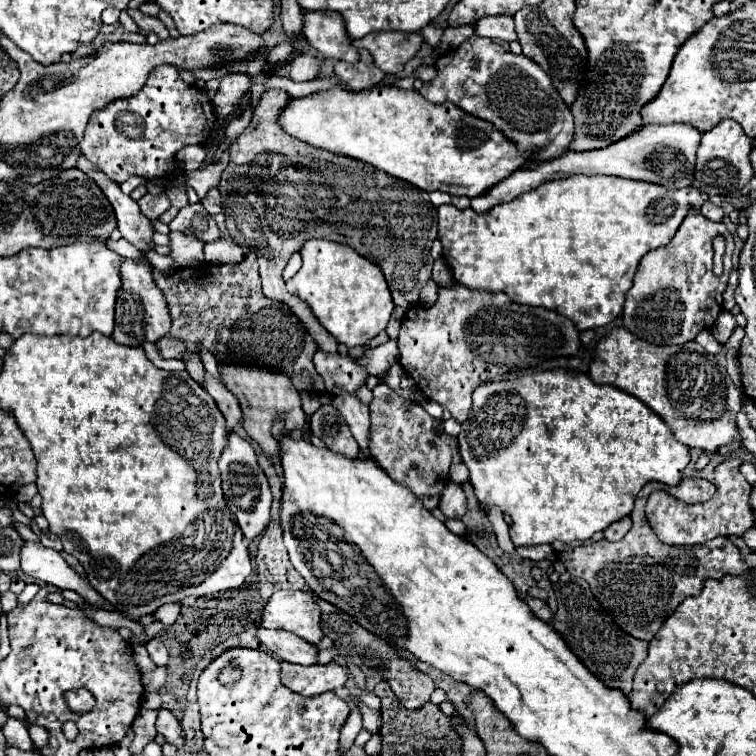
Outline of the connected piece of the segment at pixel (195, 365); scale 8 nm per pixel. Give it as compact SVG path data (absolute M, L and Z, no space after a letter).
M187 354L185 358L183 358L183 362L185 362L185 370L191 374L191 378L195 380L195 382L201 382L201 378L203 378L203 364L201 364L201 360L199 360L199 356L197 354Z

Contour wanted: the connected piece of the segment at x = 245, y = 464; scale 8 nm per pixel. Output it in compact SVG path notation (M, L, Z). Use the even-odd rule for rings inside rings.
M229 434L227 448L219 458L219 470L223 480L223 496L229 510L237 516L237 522L247 540L255 540L269 524L269 508L271 508L271 490L263 470L257 464L257 456L253 446L237 434Z

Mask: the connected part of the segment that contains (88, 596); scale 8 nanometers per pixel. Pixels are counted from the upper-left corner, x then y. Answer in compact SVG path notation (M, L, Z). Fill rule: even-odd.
M23 540L21 570L41 584L77 592L93 608L103 608L107 604L105 598L101 598L101 594L97 594L83 576L79 576L73 568L67 566L67 562L61 558L59 552L45 548L41 542Z

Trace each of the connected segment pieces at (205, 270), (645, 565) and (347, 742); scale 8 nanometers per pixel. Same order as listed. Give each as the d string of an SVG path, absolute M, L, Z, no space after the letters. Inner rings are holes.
M255 252L245 254L239 264L201 264L169 274L153 270L153 278L171 314L171 330L157 342L163 358L183 358L189 350L197 352L197 342L201 342L217 362L231 360L233 364L253 364L281 372L291 378L299 392L319 394L325 390L323 378L313 368L317 344L285 304L263 296ZM281 340L287 344L285 352L277 350Z
M665 484L643 486L633 508L633 528L623 540L601 540L567 548L557 554L569 574L581 576L591 586L593 596L627 634L647 642L687 596L697 596L701 592L707 578L723 578L725 574L741 576L747 572L747 564L729 538L717 536L697 546L667 546L657 536L653 536L645 516L645 504L651 492L665 488Z
M353 696L351 702L349 702L349 706L351 706L351 714L349 714L349 718L347 718L347 722L345 722L343 730L341 730L341 746L343 746L343 748L351 748L351 746L353 746L353 740L355 740L357 734L361 732L359 700Z

